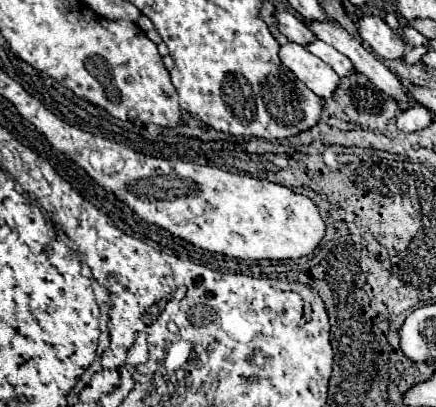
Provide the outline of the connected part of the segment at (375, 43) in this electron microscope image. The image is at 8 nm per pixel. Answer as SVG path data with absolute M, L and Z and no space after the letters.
M363 17L359 21L359 35L371 49L383 59L403 59L405 57L405 43L389 29L389 25L381 17Z

